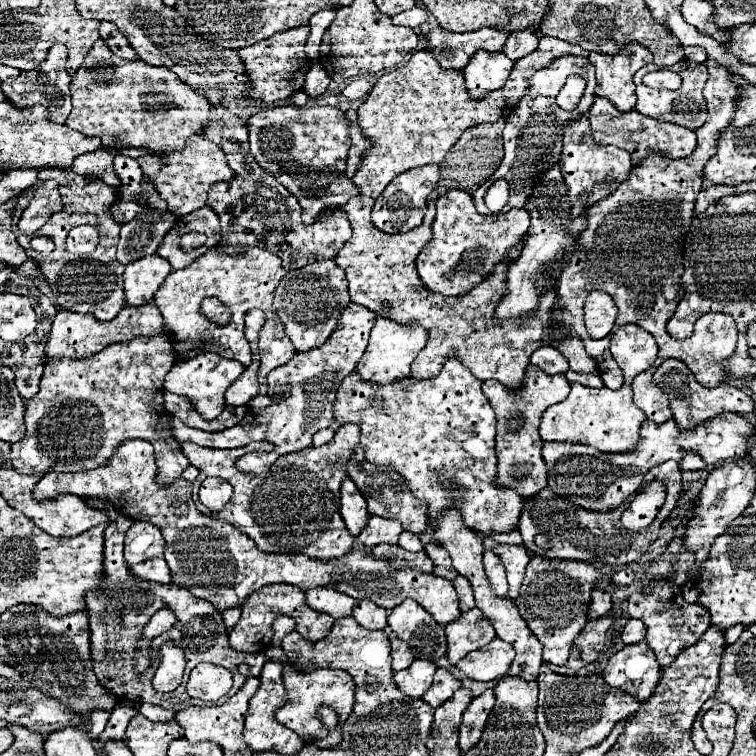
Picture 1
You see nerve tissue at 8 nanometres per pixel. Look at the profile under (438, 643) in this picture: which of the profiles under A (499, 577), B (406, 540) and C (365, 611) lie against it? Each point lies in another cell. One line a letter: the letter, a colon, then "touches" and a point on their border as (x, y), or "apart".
A: apart
B: apart
C: touches (387, 619)

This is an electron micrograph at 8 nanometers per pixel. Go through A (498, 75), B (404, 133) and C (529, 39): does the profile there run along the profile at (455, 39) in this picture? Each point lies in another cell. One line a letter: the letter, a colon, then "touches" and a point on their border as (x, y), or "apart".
A: touches (477, 52)
B: touches (438, 62)
C: touches (503, 42)

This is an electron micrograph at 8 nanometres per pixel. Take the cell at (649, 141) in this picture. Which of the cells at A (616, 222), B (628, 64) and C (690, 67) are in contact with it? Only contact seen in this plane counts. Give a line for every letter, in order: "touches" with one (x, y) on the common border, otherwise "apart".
A: touches (668, 157)
B: touches (614, 105)
C: touches (663, 121)

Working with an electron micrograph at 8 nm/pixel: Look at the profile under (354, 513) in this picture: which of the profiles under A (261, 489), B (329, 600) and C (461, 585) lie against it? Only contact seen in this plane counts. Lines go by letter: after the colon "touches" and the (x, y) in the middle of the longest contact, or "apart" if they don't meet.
A: touches (340, 511)
B: apart
C: apart

